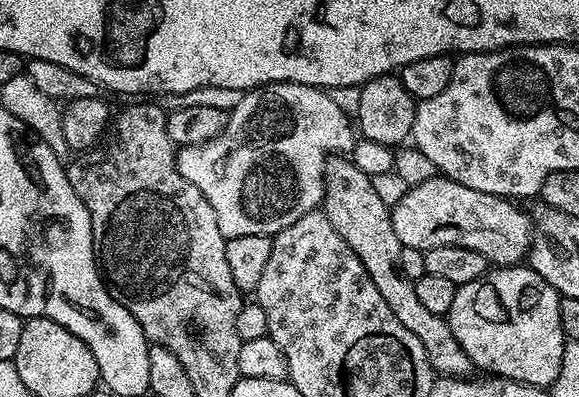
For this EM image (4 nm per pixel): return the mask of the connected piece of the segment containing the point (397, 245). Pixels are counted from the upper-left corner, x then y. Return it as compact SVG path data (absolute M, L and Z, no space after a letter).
M347 157L328 158L323 170L323 214L329 217L329 225L341 233L341 241L357 253L361 265L365 265L365 273L373 277L373 285L381 292L385 305L421 341L427 354L427 366L436 376L461 379L472 374L473 368L465 349L457 345L457 337L453 337L453 329L448 325L446 318L430 309L417 297L414 282L405 277L401 269L401 241L397 241L397 233L393 233L393 221L389 204L377 197L377 189L373 189L371 176L361 173L357 165Z

